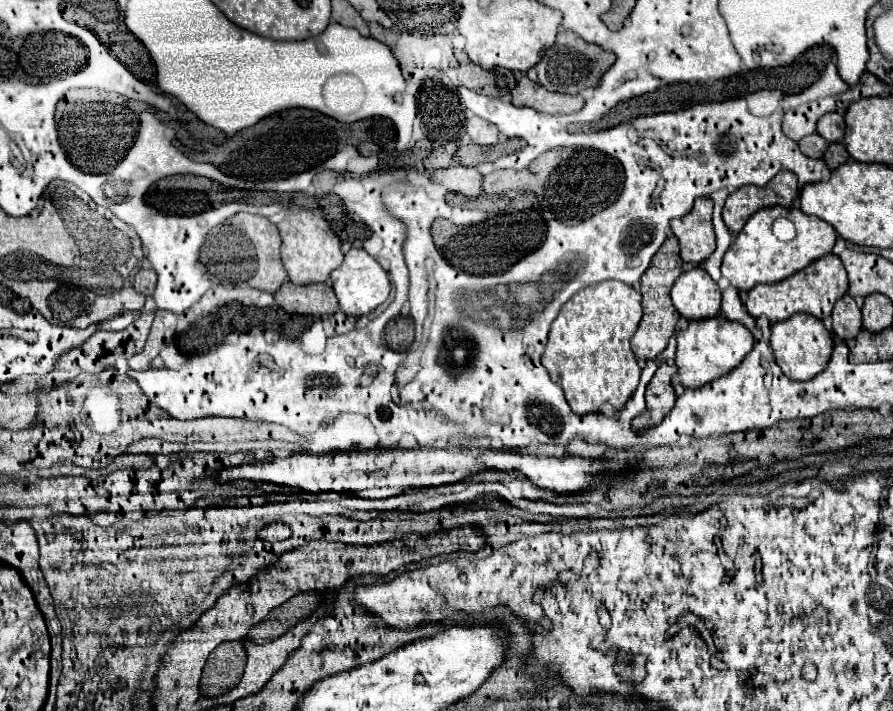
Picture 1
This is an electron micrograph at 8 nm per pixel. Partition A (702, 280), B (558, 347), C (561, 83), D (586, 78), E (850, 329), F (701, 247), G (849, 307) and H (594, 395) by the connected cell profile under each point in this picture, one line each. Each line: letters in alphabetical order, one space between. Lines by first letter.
A
B H
C D
E G
F

